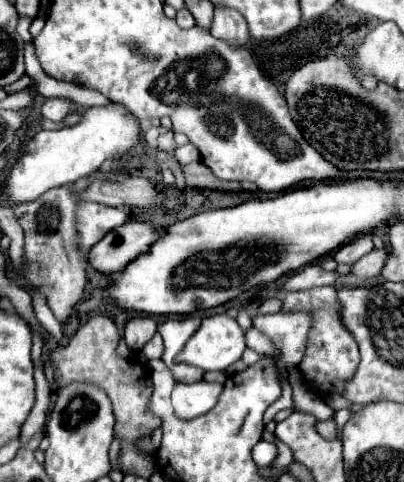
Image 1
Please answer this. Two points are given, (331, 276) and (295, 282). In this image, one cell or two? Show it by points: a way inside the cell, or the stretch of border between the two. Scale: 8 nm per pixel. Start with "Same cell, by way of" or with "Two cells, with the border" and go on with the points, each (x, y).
Same cell, by way of (322, 279)

